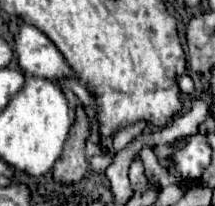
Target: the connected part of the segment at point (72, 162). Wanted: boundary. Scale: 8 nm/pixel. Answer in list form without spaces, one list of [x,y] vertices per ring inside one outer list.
[[[78,105],[74,109],[74,113],[76,113],[76,119],[72,123],[62,157],[52,169],[54,181],[66,181],[66,183],[82,181],[86,177],[86,171],[88,171],[88,159],[86,159],[84,147],[86,147],[86,141],[90,137],[90,119],[88,119],[82,105]]]

